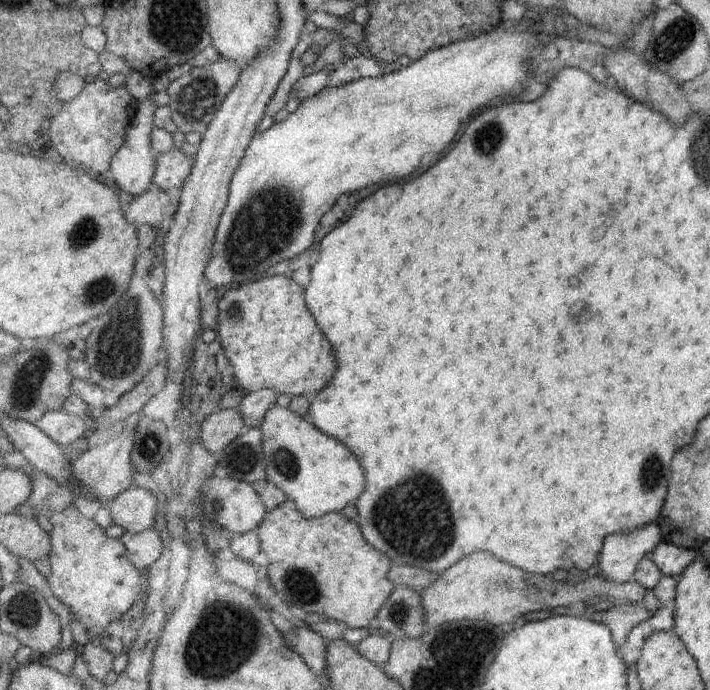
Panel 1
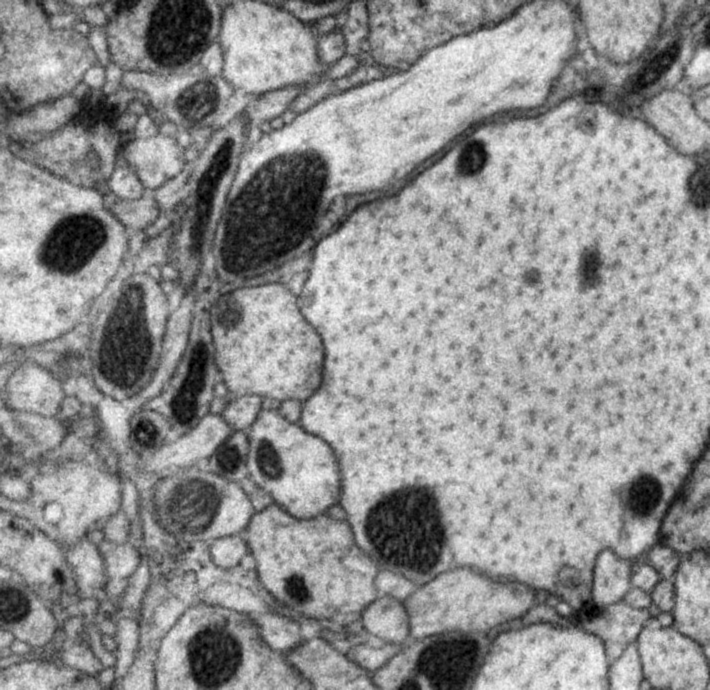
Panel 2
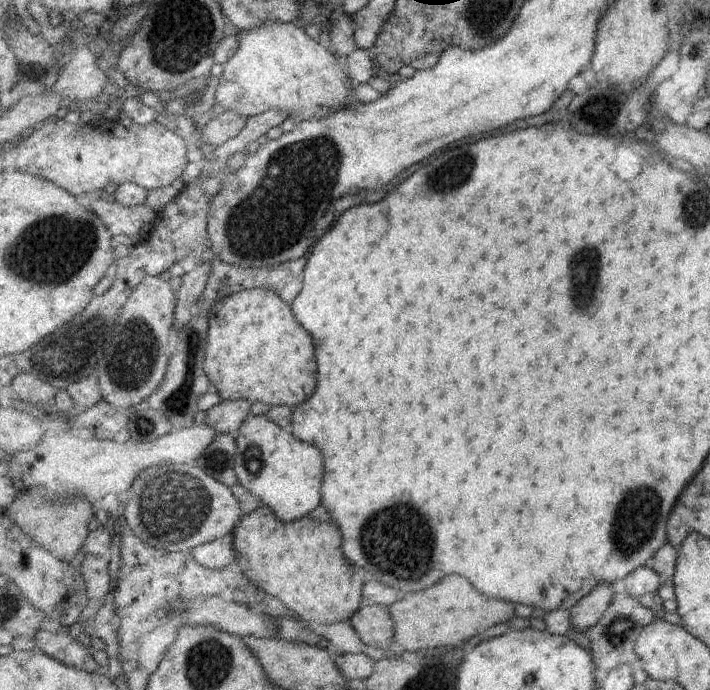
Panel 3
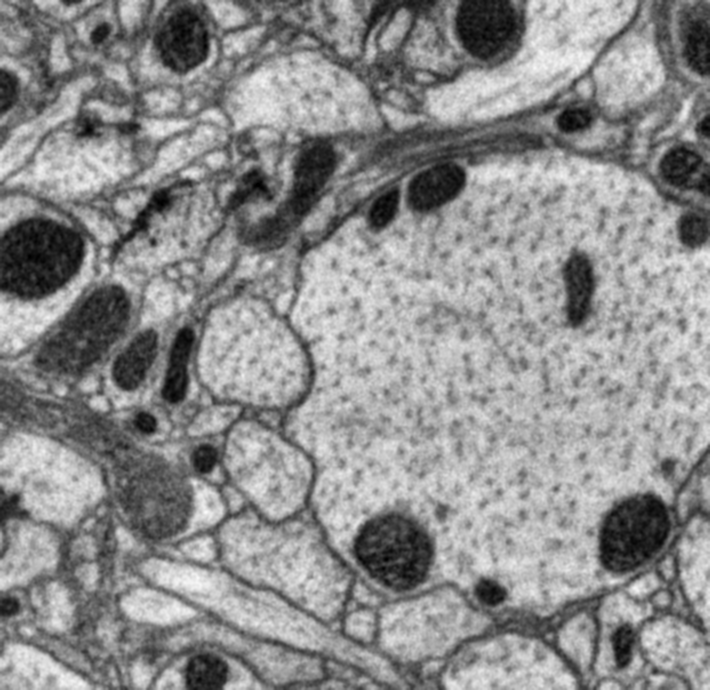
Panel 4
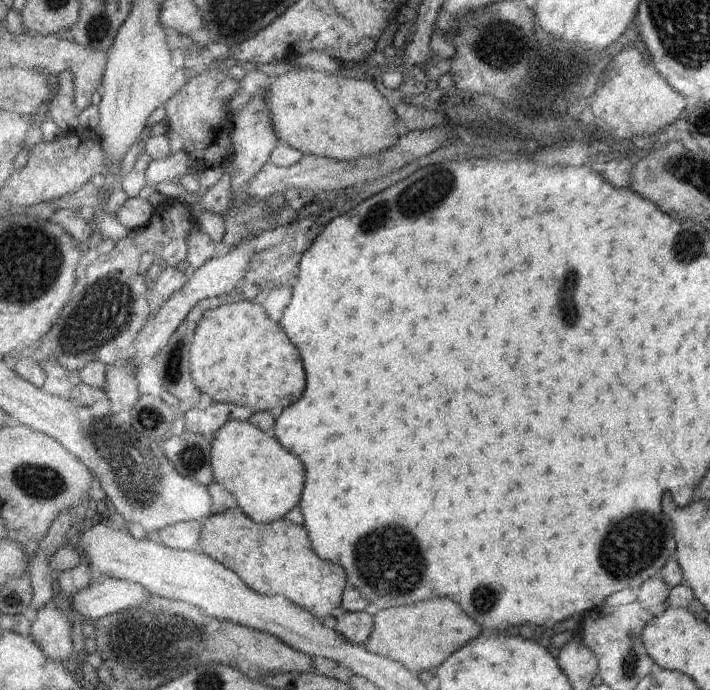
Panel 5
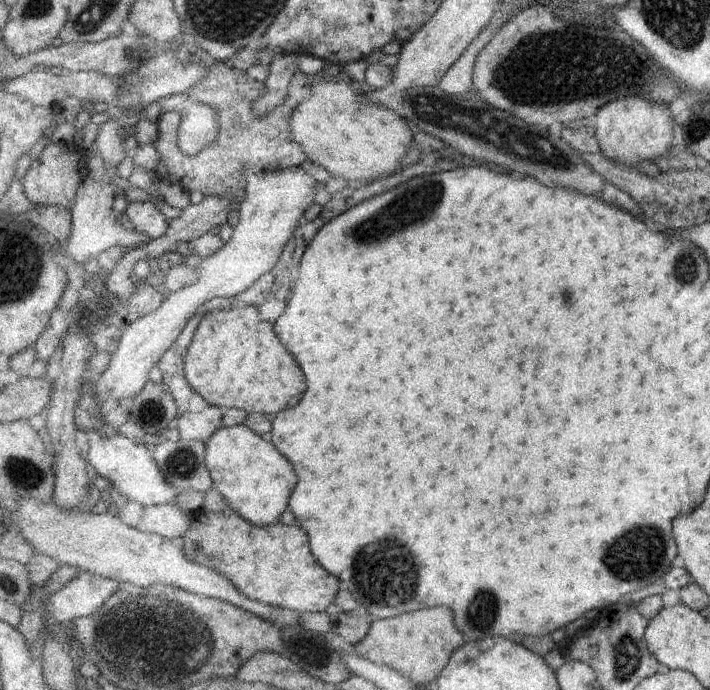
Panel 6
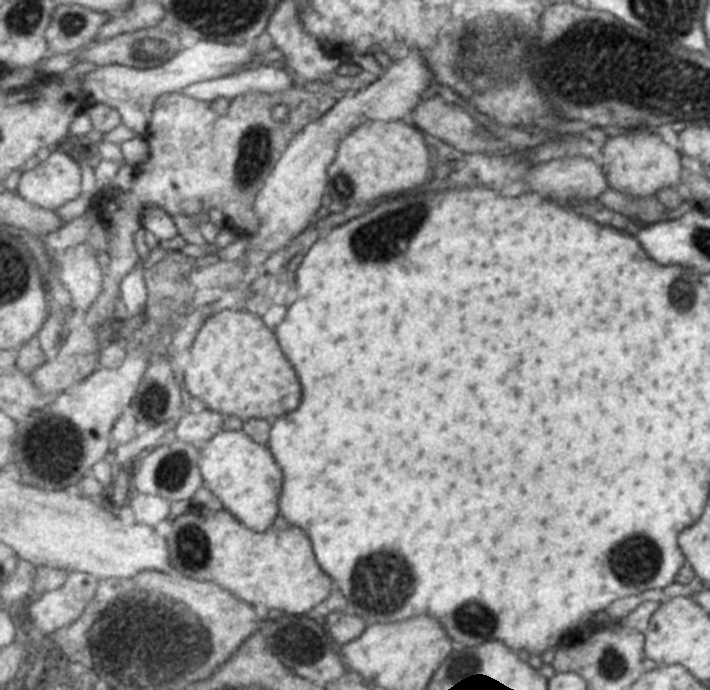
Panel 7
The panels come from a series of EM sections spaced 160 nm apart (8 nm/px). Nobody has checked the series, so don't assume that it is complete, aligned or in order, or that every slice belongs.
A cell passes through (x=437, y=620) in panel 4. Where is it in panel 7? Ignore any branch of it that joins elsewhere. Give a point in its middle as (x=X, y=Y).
(x=402, y=658)

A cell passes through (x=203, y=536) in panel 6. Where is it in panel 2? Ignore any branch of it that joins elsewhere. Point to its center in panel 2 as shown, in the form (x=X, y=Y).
(x=313, y=565)

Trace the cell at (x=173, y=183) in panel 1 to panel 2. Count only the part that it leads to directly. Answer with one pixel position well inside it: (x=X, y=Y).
(x=155, y=160)

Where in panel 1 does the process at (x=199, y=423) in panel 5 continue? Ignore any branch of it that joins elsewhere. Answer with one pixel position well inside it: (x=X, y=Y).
(x=254, y=408)

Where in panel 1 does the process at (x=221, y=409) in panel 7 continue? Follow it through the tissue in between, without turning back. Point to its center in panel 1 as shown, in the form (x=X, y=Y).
(x=272, y=340)

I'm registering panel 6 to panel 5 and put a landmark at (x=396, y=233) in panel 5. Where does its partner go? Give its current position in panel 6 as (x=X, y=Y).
(x=396, y=233)

